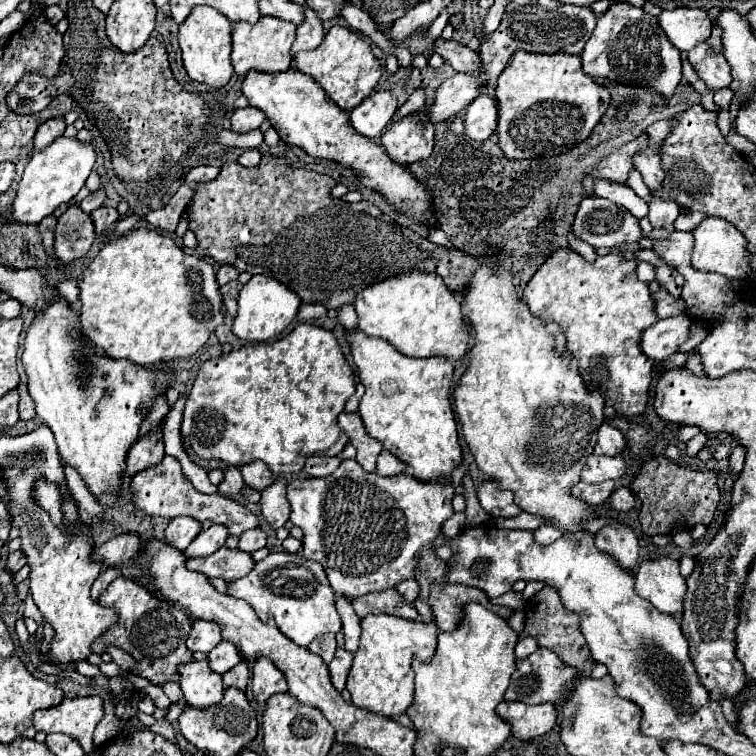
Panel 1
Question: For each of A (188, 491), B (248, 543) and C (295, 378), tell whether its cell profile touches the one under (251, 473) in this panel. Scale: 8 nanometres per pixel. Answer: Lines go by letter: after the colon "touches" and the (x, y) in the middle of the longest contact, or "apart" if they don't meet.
A: apart
B: apart
C: touches (259, 461)

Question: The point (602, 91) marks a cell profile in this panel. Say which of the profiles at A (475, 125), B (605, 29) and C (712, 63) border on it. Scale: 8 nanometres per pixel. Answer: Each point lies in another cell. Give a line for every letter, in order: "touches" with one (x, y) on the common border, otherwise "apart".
A: touches (497, 114)
B: touches (582, 67)
C: apart

